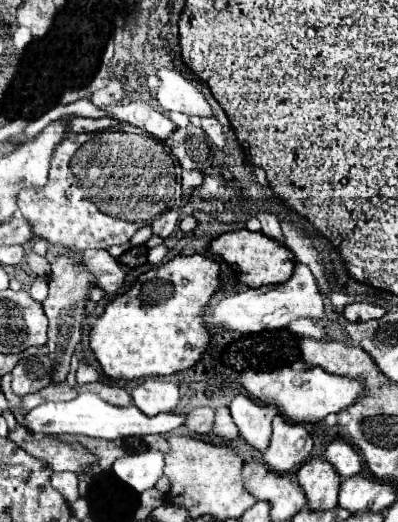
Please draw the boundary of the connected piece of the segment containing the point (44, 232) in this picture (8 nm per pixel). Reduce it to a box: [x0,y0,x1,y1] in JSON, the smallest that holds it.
[18,134,148,252]

